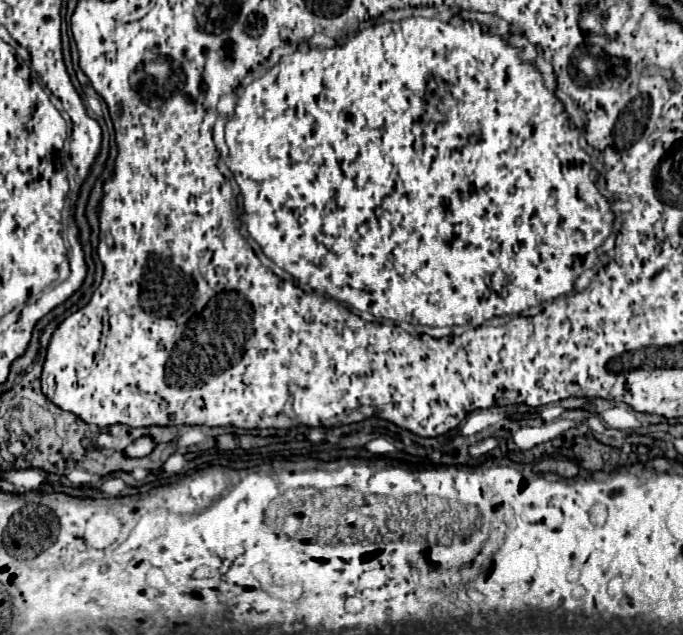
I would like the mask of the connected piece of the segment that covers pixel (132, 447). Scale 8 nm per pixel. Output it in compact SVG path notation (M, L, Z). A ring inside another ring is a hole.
M140 437L126 447L124 455L126 457L146 457L152 449L154 449L154 441L150 437Z

